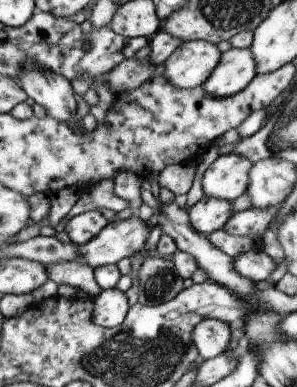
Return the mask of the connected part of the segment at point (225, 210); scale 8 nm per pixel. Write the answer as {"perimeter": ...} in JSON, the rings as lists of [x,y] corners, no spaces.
{"perimeter":[[[202,195],[200,200],[188,208],[187,215],[192,228],[206,236],[220,229],[232,215],[231,201]]]}

